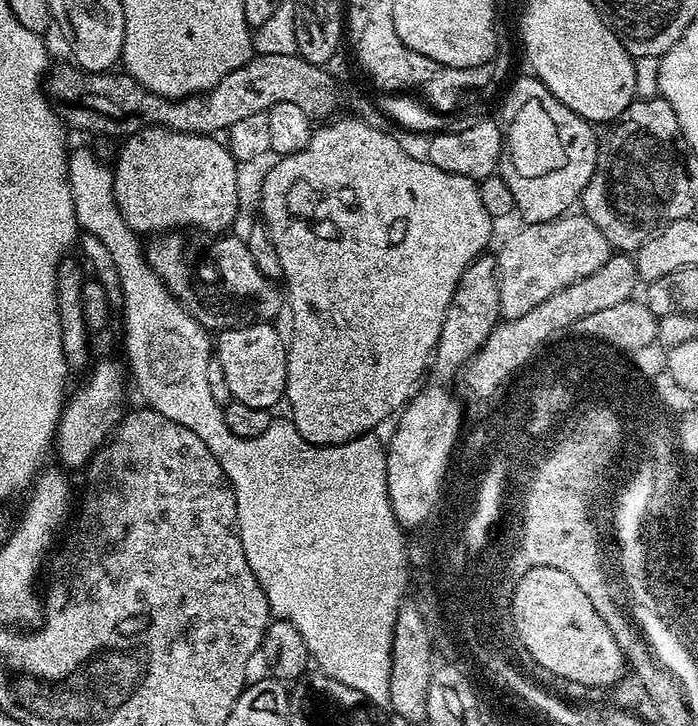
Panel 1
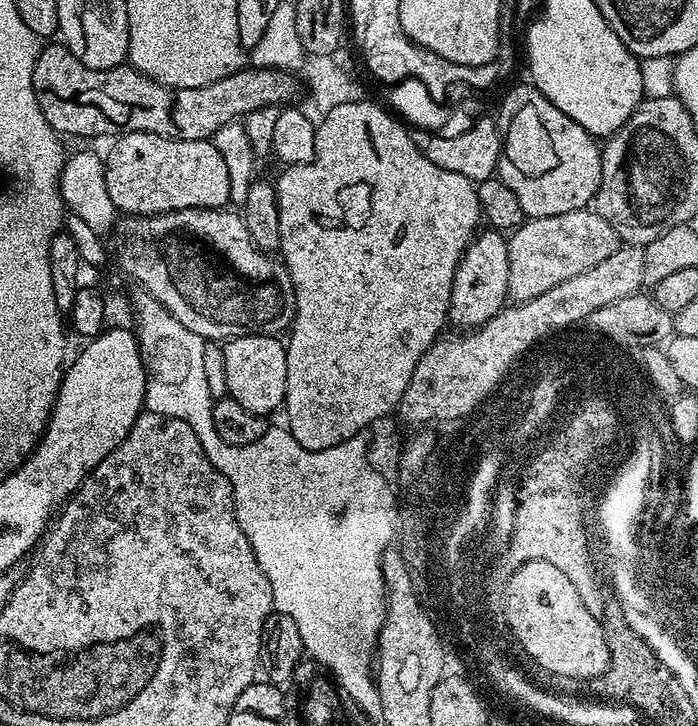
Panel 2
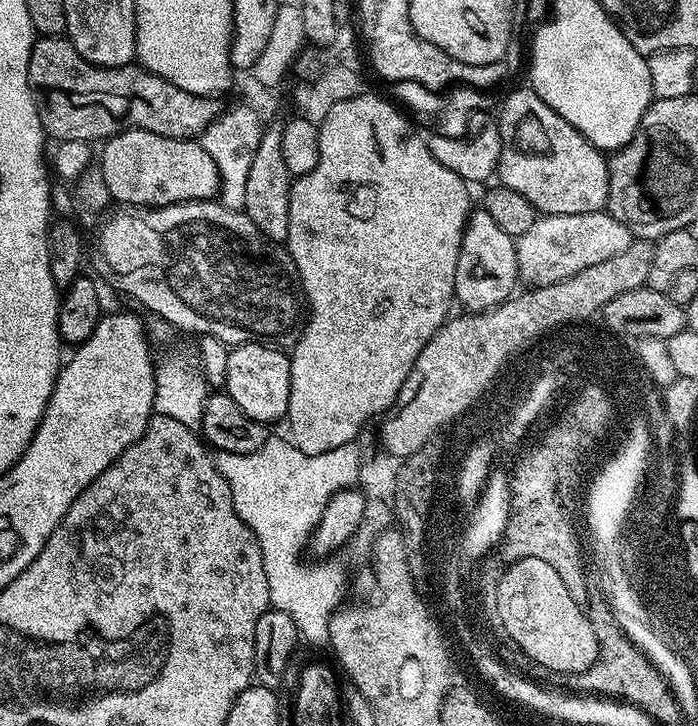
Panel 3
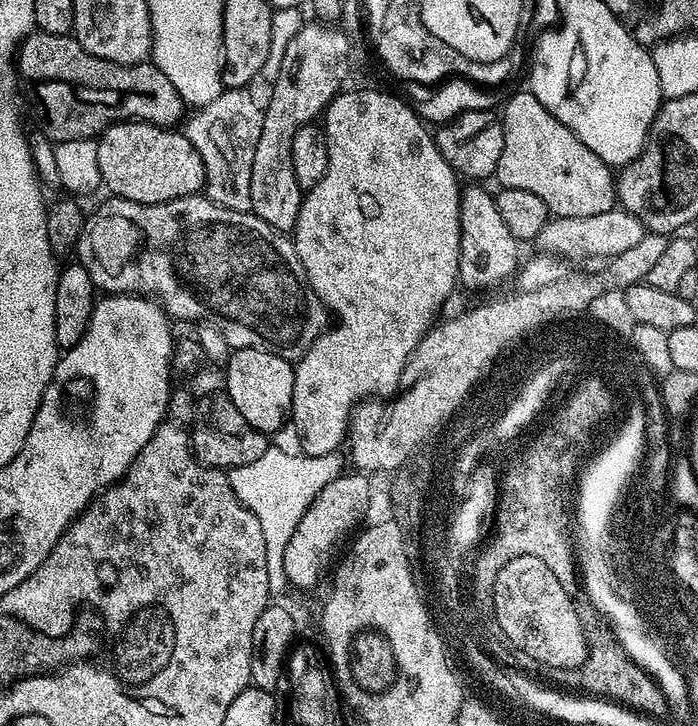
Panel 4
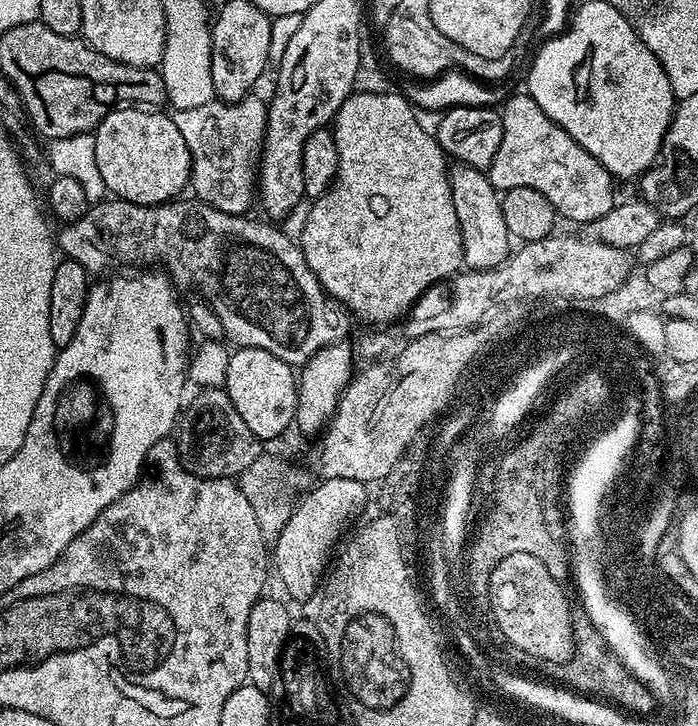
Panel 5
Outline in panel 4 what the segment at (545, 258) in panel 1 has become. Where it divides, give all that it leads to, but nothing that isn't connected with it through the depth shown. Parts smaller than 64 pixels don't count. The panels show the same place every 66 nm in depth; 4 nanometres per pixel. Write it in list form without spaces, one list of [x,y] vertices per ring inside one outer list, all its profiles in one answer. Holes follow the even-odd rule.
[[[617,206],[606,214],[590,214],[590,218],[566,218],[557,216],[549,219],[546,226],[536,235],[534,244],[541,253],[557,258],[568,256],[604,256],[611,258],[618,254],[626,254],[626,250],[634,250],[634,246],[644,237],[644,224],[634,218],[634,214],[625,212]]]

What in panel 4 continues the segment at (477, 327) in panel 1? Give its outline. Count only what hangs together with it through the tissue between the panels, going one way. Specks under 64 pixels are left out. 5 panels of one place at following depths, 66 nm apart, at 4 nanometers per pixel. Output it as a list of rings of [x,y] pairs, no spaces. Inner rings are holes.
[[[476,182],[469,183],[467,187],[460,192],[459,283],[468,288],[492,288],[511,276],[513,279],[522,260],[521,245],[514,234],[510,234],[502,214],[498,214],[495,195]]]

